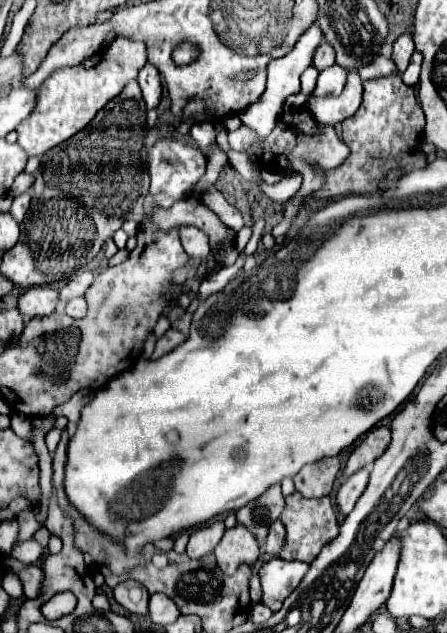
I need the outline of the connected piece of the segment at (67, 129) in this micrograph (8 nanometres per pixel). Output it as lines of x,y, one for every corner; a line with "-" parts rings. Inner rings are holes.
118,37
110,46
100,49
94,57
82,61
80,65
52,73
52,77
48,77
38,89
34,111
16,127
18,145
26,149
30,157
40,157
48,149
70,139
82,131
96,117
96,113
124,89
130,79
136,79
144,65
146,47
142,43

